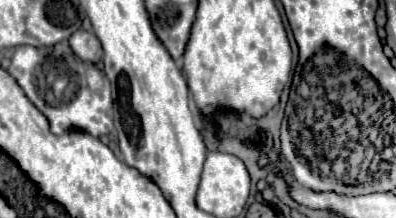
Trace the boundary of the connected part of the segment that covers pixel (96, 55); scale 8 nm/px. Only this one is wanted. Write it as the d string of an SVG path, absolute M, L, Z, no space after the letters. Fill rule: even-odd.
M86 30L74 32L74 36L70 36L70 46L74 54L84 62L98 64L102 58L102 46L100 40L94 36L94 32L86 32Z

